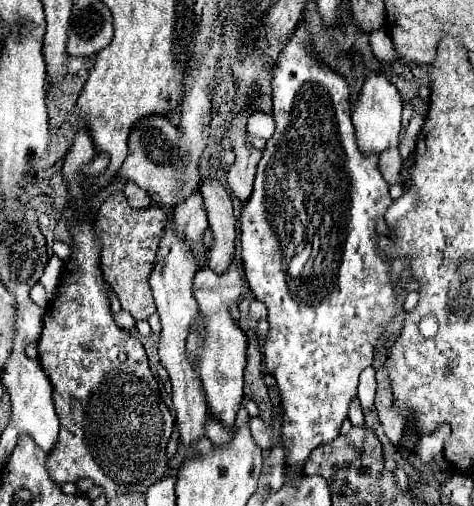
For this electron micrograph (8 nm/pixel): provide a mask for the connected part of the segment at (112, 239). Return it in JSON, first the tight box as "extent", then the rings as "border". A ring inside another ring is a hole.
{"extent":[96,193,168,321],"border":[[[124,193],[110,195],[98,215],[96,215],[96,235],[100,241],[100,269],[104,281],[116,291],[120,305],[128,311],[134,321],[144,321],[152,313],[156,313],[150,273],[156,263],[156,255],[160,249],[160,241],[164,237],[164,229],[168,225],[168,213],[162,207],[148,207],[142,211],[132,211]]]}

